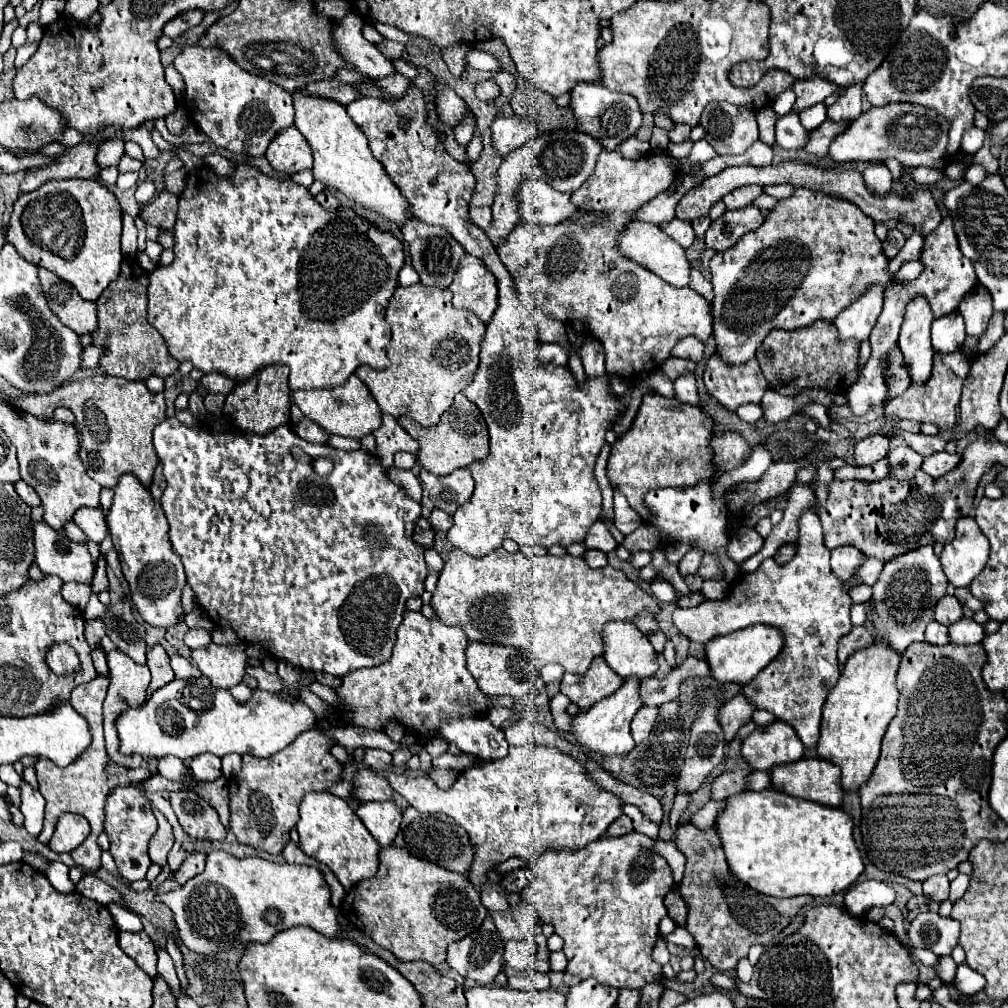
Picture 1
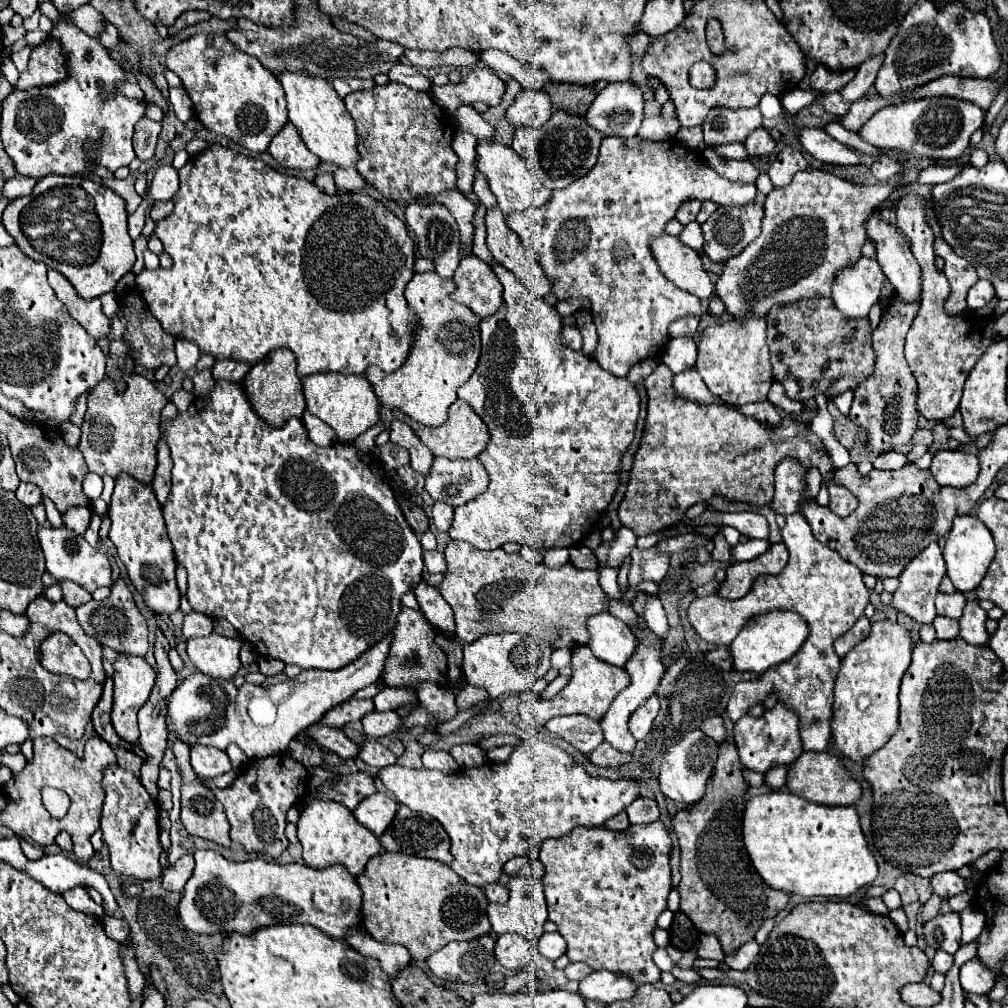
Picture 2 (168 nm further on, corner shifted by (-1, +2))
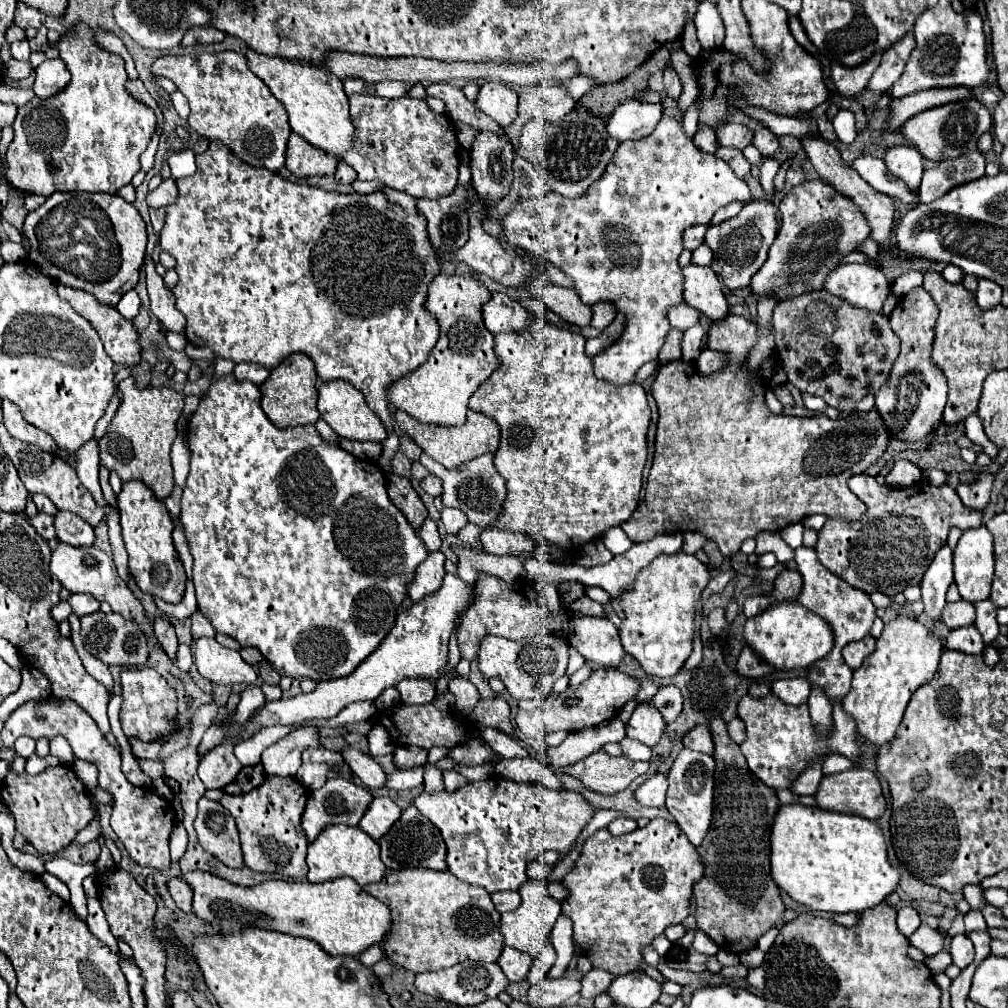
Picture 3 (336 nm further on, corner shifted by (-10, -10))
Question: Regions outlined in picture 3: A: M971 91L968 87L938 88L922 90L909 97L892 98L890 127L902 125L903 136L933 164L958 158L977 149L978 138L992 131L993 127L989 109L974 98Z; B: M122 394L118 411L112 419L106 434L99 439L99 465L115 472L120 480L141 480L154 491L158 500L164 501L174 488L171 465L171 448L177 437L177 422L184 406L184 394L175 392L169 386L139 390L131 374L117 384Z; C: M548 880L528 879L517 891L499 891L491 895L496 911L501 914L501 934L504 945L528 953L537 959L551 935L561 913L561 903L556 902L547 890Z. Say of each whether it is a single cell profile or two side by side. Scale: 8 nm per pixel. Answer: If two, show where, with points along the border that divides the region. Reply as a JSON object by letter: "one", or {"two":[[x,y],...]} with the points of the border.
{"A":{"two":[[972,97],[964,97],[948,101],[942,105],[935,105],[915,113],[902,125]]},"B":"one","C":{"two":[[518,891],[520,902],[517,907],[511,911],[505,911],[501,915]]}}

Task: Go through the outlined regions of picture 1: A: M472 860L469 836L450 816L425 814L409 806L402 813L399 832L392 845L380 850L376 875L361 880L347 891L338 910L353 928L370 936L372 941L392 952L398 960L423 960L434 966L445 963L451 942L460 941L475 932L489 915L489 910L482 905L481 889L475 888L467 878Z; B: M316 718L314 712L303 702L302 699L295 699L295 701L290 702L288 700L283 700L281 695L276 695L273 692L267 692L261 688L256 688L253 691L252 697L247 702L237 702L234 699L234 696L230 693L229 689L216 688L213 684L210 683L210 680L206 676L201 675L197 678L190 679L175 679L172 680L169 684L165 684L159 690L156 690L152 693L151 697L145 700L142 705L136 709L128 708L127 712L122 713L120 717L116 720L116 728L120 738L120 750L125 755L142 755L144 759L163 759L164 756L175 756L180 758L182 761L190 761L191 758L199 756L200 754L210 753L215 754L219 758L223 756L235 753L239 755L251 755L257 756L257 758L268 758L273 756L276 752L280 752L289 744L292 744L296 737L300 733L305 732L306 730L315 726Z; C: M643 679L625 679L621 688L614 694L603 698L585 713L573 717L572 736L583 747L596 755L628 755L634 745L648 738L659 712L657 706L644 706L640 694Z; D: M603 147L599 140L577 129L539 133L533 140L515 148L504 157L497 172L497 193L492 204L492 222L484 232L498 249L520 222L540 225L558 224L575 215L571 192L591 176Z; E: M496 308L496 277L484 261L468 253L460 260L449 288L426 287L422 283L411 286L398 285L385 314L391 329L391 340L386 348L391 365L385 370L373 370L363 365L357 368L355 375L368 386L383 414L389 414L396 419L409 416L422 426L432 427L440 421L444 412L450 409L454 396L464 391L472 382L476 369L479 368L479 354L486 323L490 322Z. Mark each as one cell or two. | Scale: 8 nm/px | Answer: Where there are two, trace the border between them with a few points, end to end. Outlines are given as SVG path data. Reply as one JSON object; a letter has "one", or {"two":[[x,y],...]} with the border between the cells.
{"A":{"two":[[392,845],[403,848],[415,857],[431,861],[448,870],[466,875]]},"B":"one","C":{"two":[[642,704],[634,713],[630,722],[630,733],[635,744]]},"D":{"two":[[570,193],[555,189],[541,179],[527,177],[517,186],[515,196],[521,221]]},"E":{"two":[[449,288],[452,295],[450,300],[453,305],[458,308],[468,309],[485,323]]}}

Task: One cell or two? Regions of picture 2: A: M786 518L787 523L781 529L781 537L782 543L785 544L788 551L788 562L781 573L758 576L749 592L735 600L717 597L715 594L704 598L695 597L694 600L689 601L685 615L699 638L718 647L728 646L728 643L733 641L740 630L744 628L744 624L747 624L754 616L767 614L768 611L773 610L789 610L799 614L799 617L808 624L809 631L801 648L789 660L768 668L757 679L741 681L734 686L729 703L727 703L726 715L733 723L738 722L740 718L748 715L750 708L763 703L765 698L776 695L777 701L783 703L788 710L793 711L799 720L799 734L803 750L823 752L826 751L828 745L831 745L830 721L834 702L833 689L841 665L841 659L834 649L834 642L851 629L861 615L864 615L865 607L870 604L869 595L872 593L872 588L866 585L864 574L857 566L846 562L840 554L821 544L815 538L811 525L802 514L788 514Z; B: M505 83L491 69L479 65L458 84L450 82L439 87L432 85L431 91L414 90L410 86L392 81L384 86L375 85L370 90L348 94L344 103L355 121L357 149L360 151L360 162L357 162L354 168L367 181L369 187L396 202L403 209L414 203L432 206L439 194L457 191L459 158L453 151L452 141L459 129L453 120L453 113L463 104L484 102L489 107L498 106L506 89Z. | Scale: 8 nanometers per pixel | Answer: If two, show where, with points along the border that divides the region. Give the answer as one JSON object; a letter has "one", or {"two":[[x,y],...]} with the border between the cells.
{"A":"one","B":{"two":[[430,91],[432,99],[442,109],[452,115]]}}

